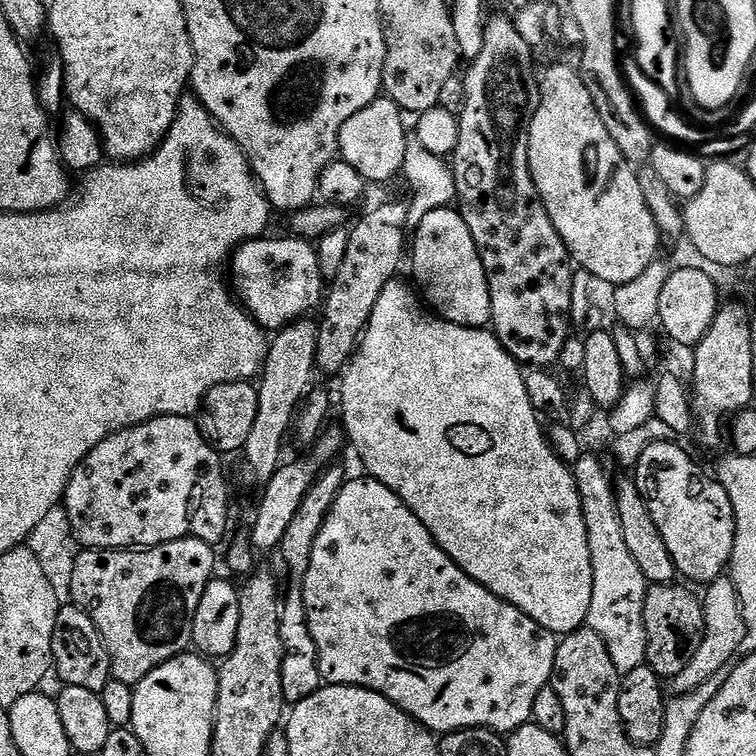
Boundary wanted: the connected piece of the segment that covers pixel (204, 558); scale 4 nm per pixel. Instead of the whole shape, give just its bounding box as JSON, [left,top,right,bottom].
[71,536,214,685]

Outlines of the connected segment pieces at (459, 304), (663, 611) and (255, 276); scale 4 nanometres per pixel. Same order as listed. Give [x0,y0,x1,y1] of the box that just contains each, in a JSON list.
[[410,206,492,329],[644,582,704,678],[230,234,326,334]]

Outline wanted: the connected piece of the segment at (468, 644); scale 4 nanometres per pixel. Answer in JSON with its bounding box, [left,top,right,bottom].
[304,478,558,734]

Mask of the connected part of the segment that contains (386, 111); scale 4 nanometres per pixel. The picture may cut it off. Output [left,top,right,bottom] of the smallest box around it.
[338,98,410,185]

